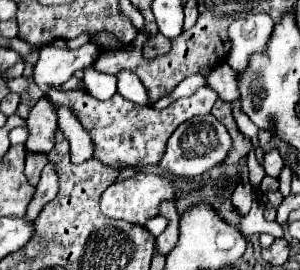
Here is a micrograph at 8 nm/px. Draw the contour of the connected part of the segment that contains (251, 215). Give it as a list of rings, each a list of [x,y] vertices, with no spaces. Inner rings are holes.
[[[259,187],[252,188],[253,201],[249,213],[244,216],[236,227],[244,235],[245,238],[253,234],[267,233],[275,238],[284,238],[282,227],[276,222],[269,222],[264,219],[265,205],[262,201],[263,193]]]

